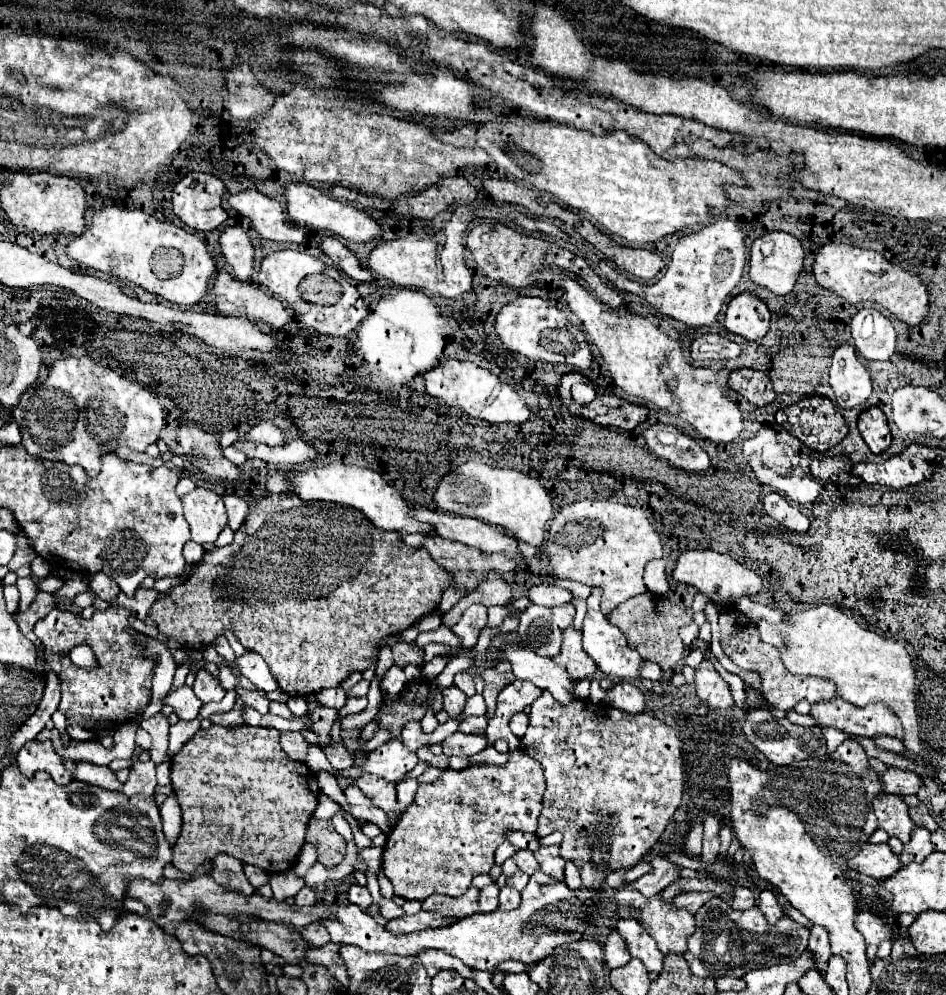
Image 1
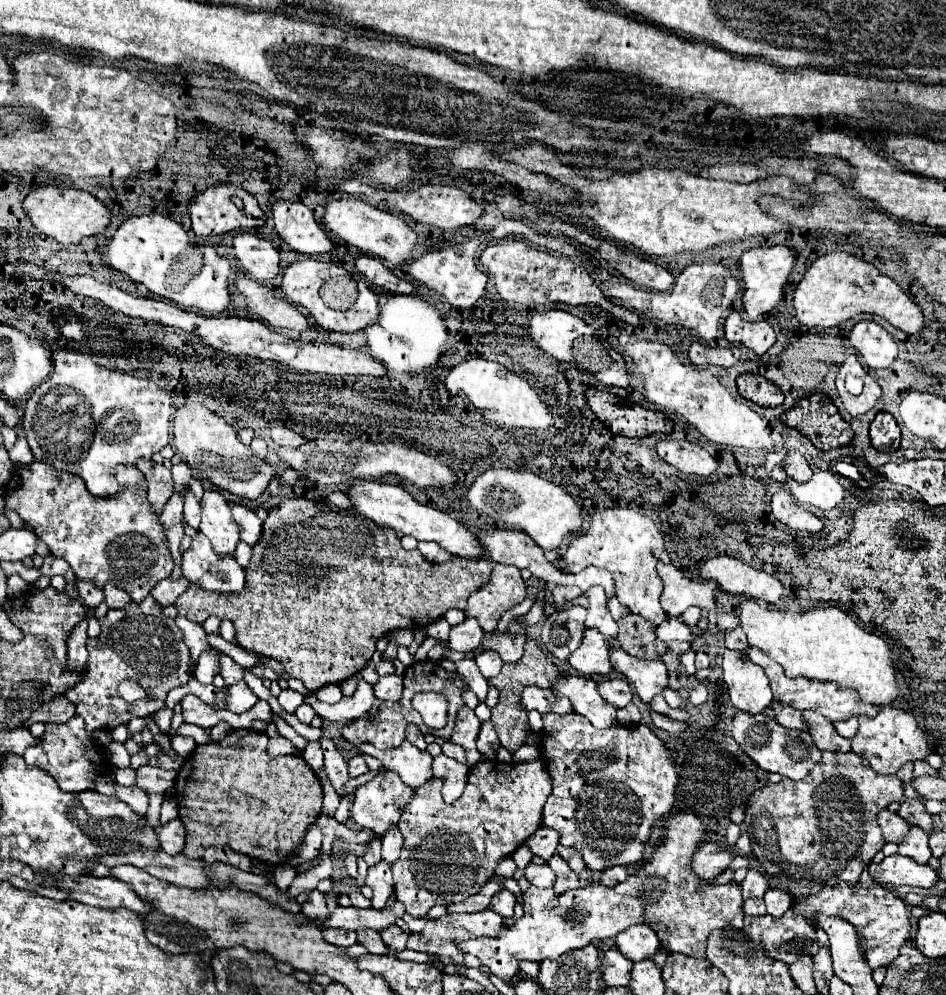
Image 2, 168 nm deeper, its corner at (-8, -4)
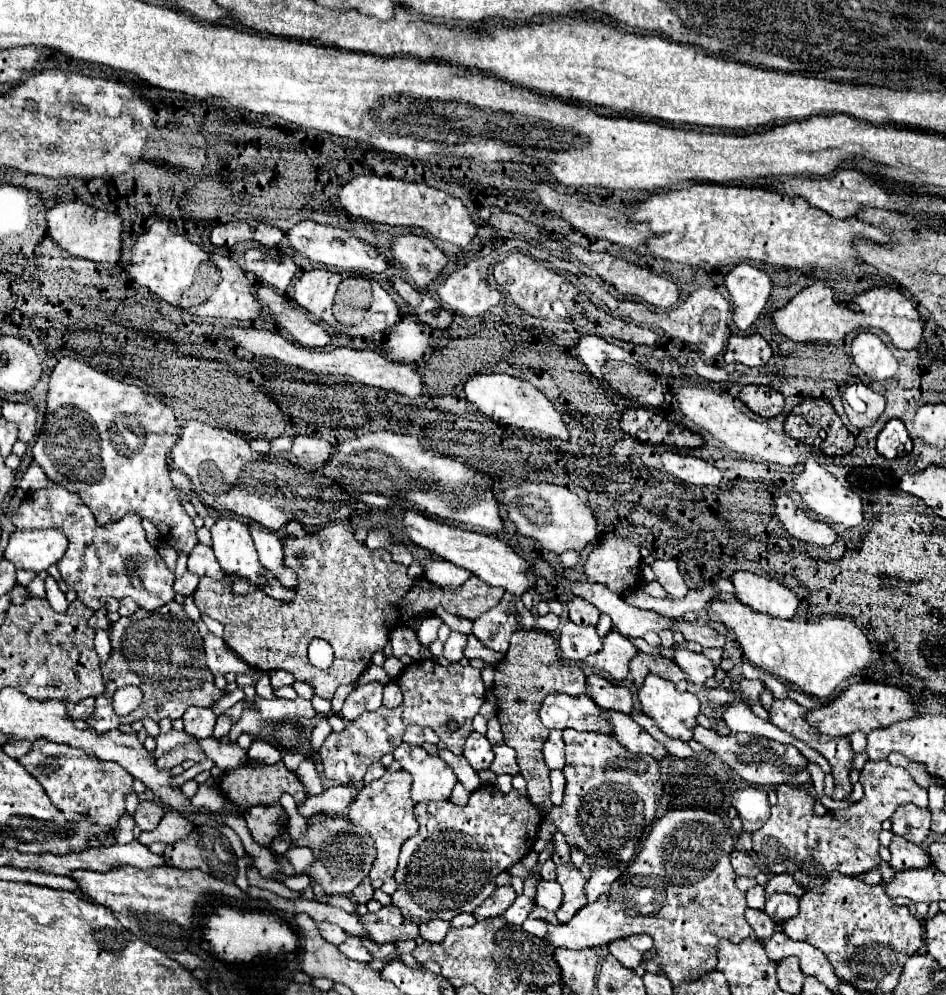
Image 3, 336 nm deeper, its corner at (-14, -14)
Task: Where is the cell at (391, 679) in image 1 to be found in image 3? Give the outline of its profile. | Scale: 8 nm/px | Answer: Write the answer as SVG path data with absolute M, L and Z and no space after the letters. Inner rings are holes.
M395 682L385 684L385 688L383 688L383 706L395 708L395 706L401 704L401 700L403 700L403 694L401 694L399 686Z

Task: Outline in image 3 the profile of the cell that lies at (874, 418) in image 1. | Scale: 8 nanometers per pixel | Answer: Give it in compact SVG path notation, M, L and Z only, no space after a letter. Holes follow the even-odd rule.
M889 420L877 436L877 452L885 458L901 458L911 452L913 444L901 420Z

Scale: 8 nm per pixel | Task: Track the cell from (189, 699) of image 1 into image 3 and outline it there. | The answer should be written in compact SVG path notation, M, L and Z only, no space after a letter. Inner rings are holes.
M191 706L187 708L187 712L183 714L183 724L185 724L185 732L195 736L195 738L209 738L213 734L213 726L215 726L215 714L211 708L197 708Z

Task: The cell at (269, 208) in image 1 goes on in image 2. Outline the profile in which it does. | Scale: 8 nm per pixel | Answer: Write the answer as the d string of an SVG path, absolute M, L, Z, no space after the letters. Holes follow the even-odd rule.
M277 200L269 204L279 238L295 252L323 254L333 250L333 242L317 224L313 212L301 202Z

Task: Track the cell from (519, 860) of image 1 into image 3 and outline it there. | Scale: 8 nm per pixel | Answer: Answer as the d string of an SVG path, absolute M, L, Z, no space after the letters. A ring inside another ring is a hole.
M541 880L537 886L535 904L551 912L557 912L557 908L561 906L561 884L551 882L551 880Z

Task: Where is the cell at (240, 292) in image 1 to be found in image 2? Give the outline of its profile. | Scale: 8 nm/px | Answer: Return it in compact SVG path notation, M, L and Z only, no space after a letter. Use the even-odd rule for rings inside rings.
M235 280L233 284L245 298L247 312L263 322L267 322L273 328L287 328L295 332L303 332L309 322L307 318L287 300L275 298L271 294L265 294L265 286L261 286L255 280Z

